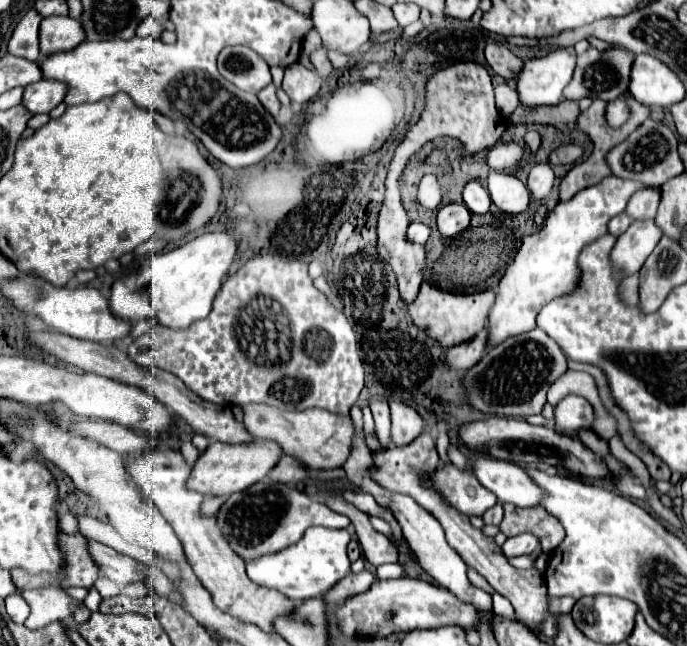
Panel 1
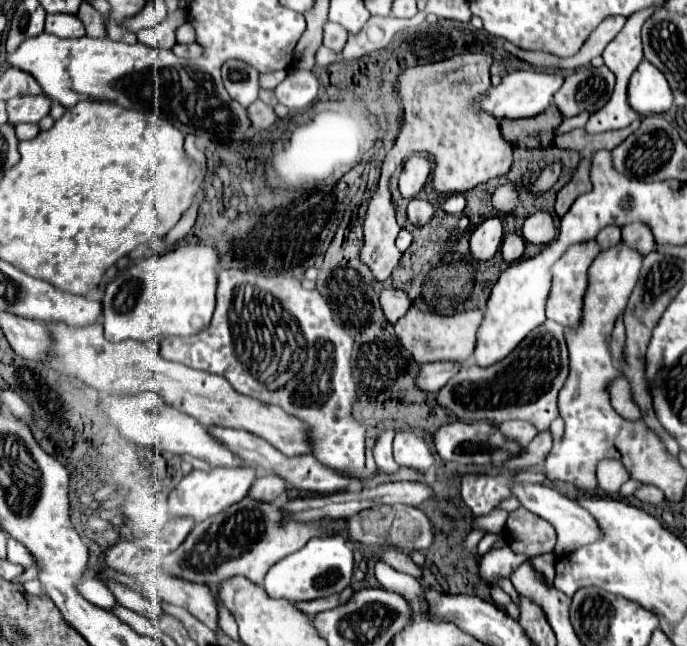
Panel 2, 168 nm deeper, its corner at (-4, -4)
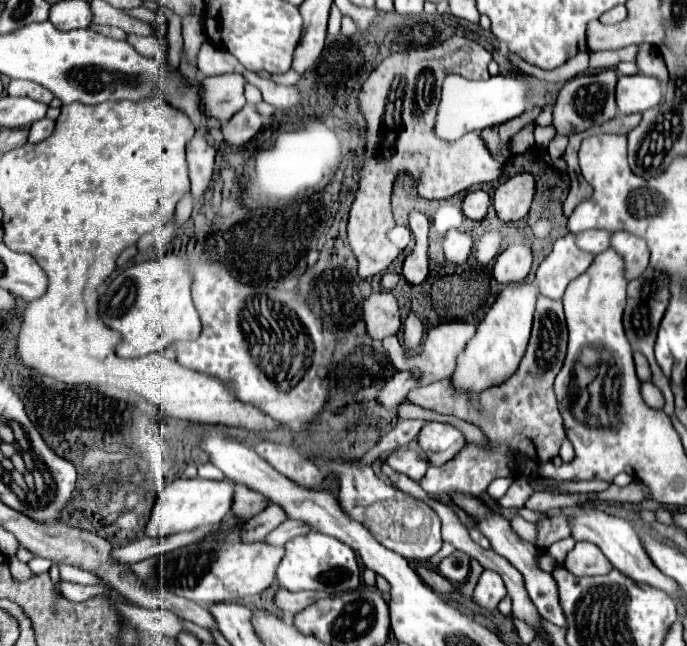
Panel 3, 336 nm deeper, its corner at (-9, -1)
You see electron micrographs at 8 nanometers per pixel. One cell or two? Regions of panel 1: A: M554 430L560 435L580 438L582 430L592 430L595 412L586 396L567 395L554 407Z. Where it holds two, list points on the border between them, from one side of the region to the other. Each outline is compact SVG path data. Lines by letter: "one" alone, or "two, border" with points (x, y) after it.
A: one

